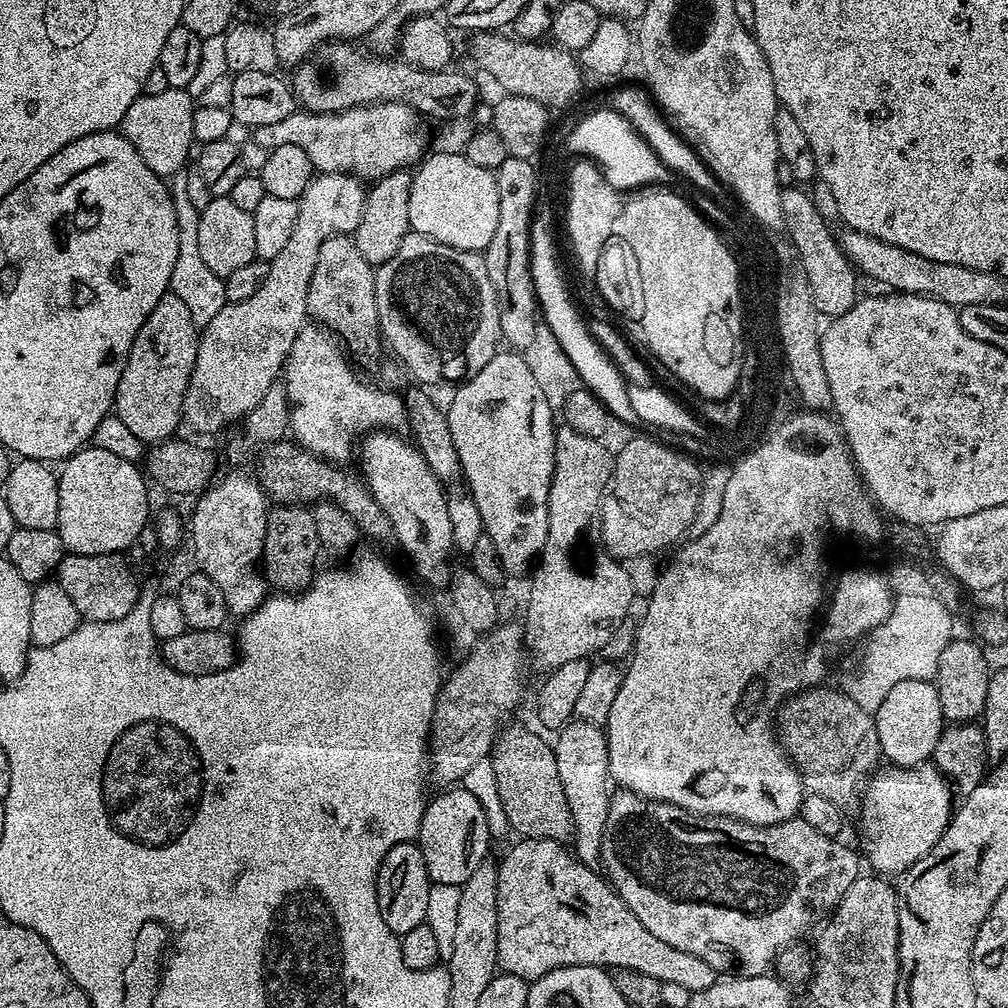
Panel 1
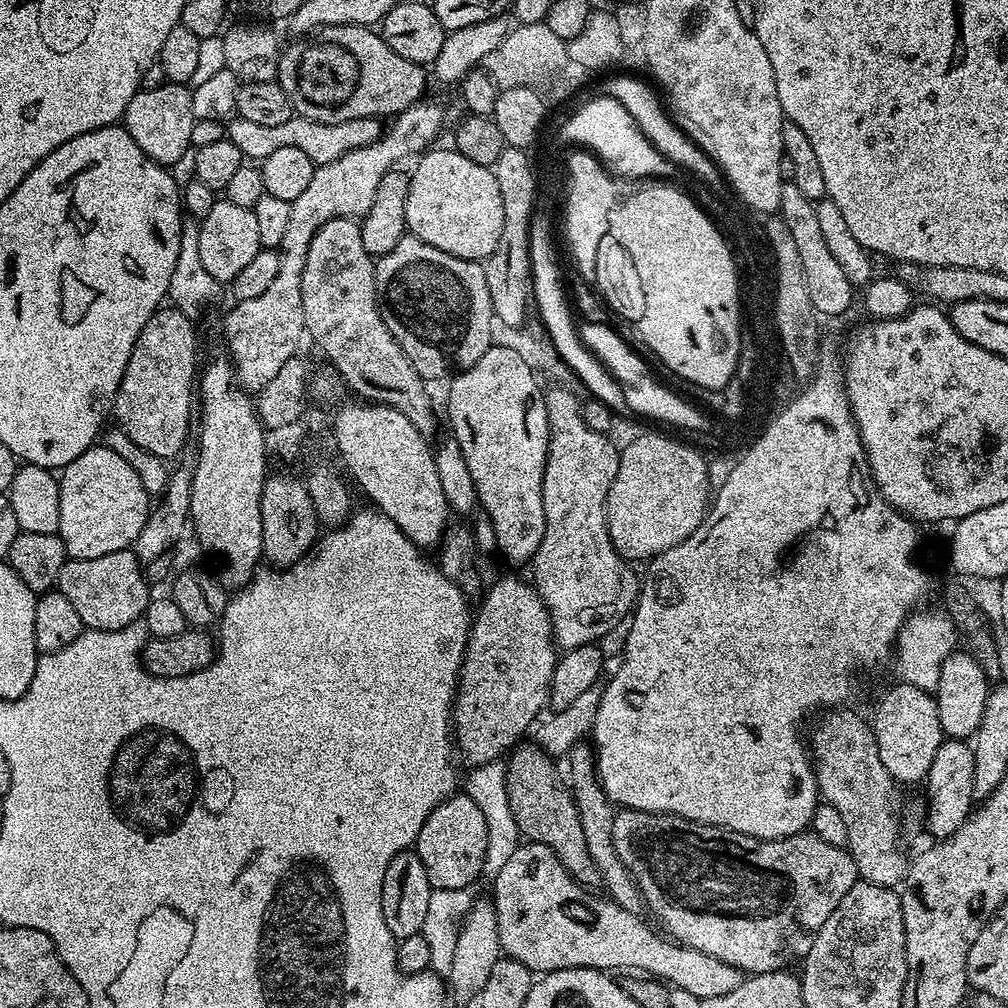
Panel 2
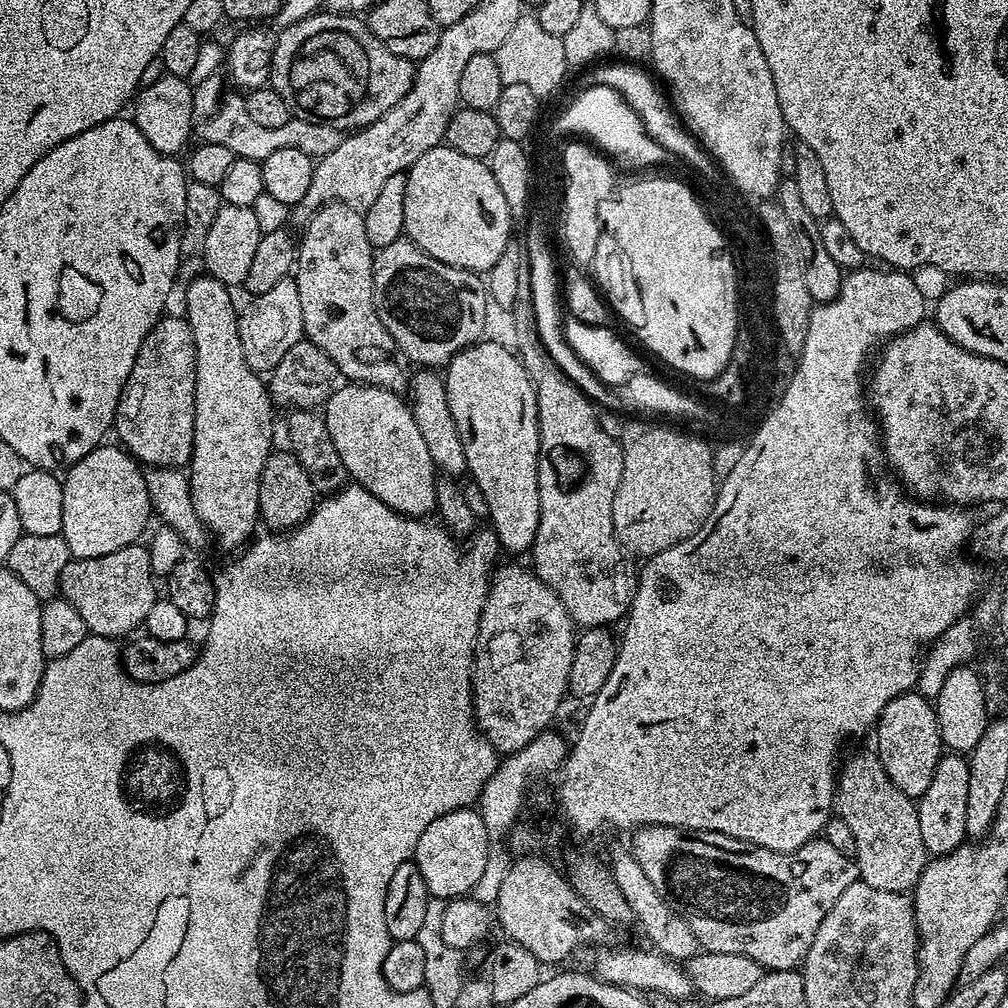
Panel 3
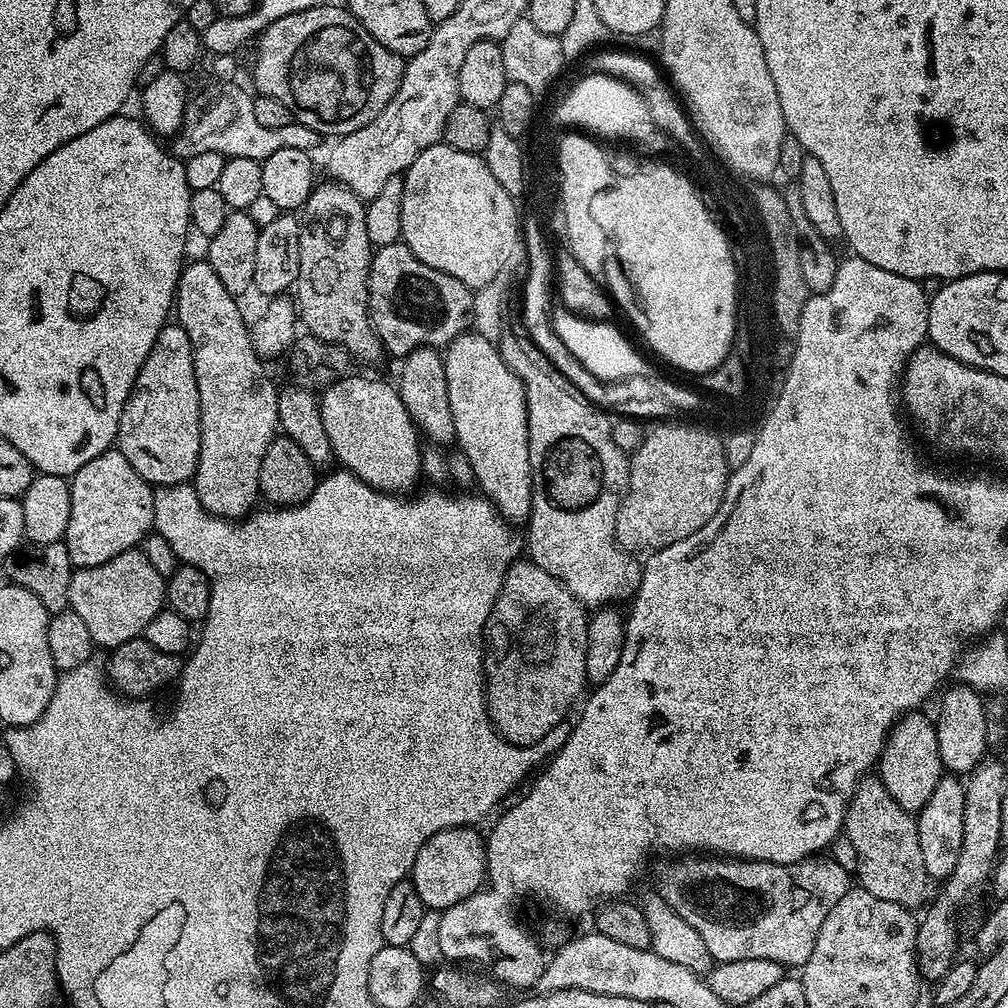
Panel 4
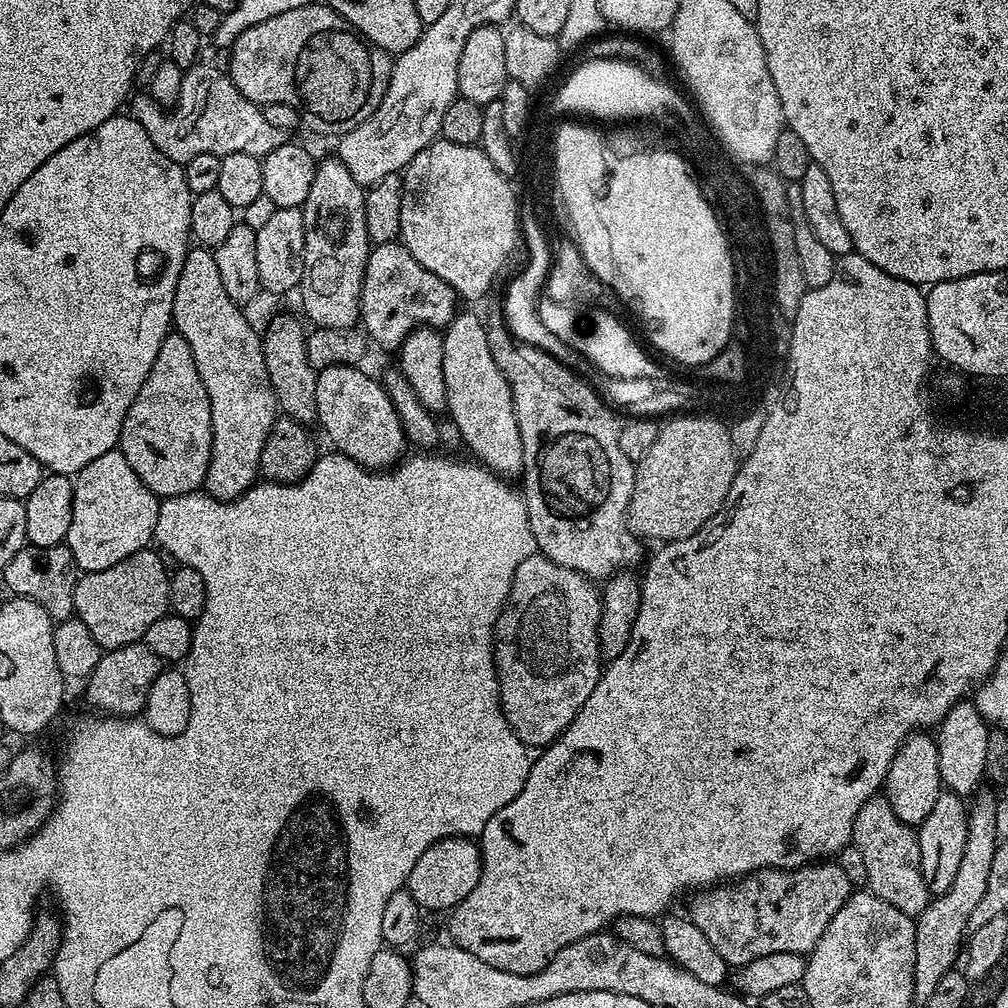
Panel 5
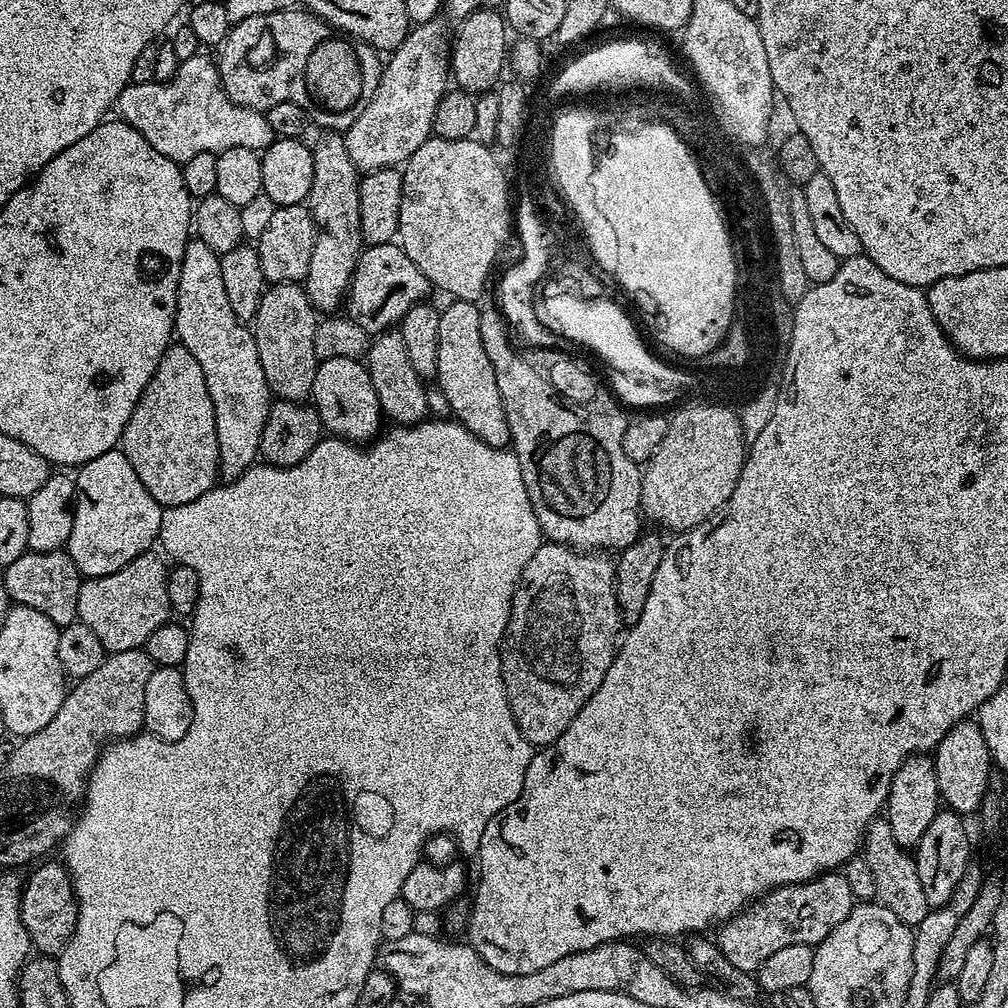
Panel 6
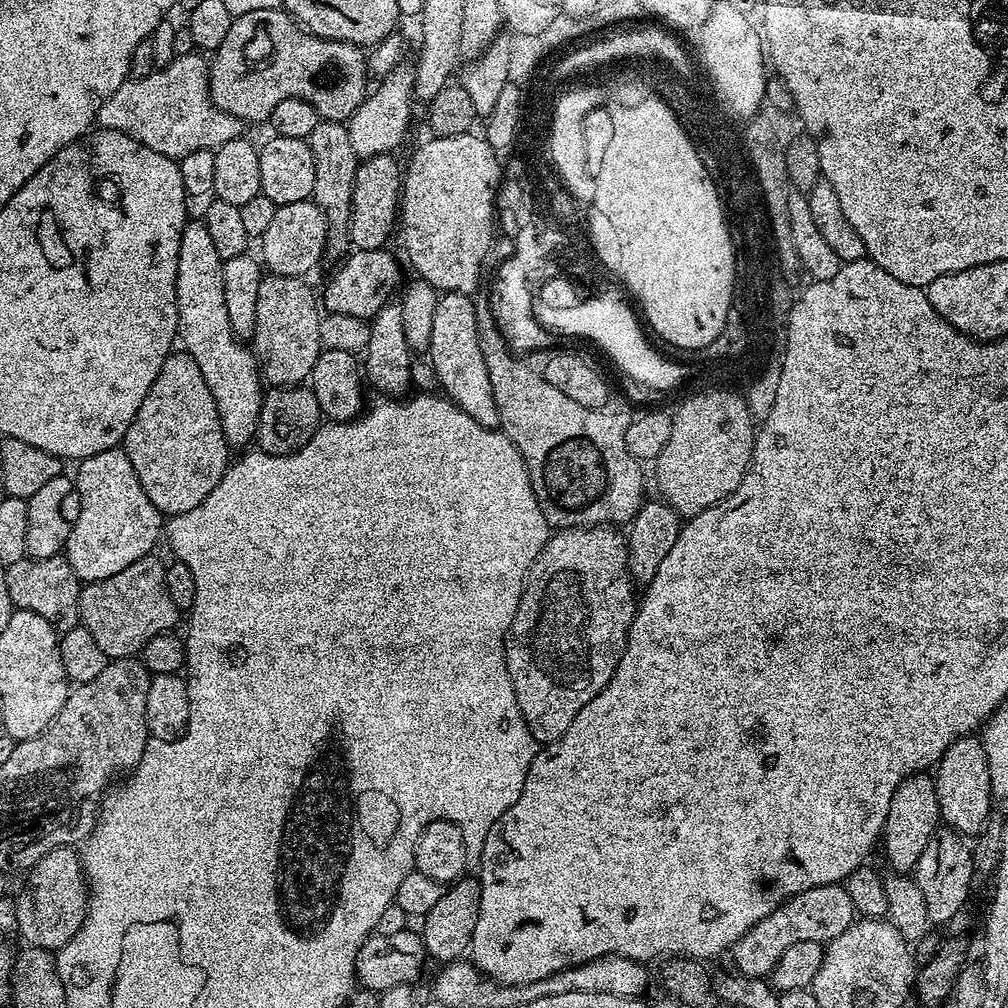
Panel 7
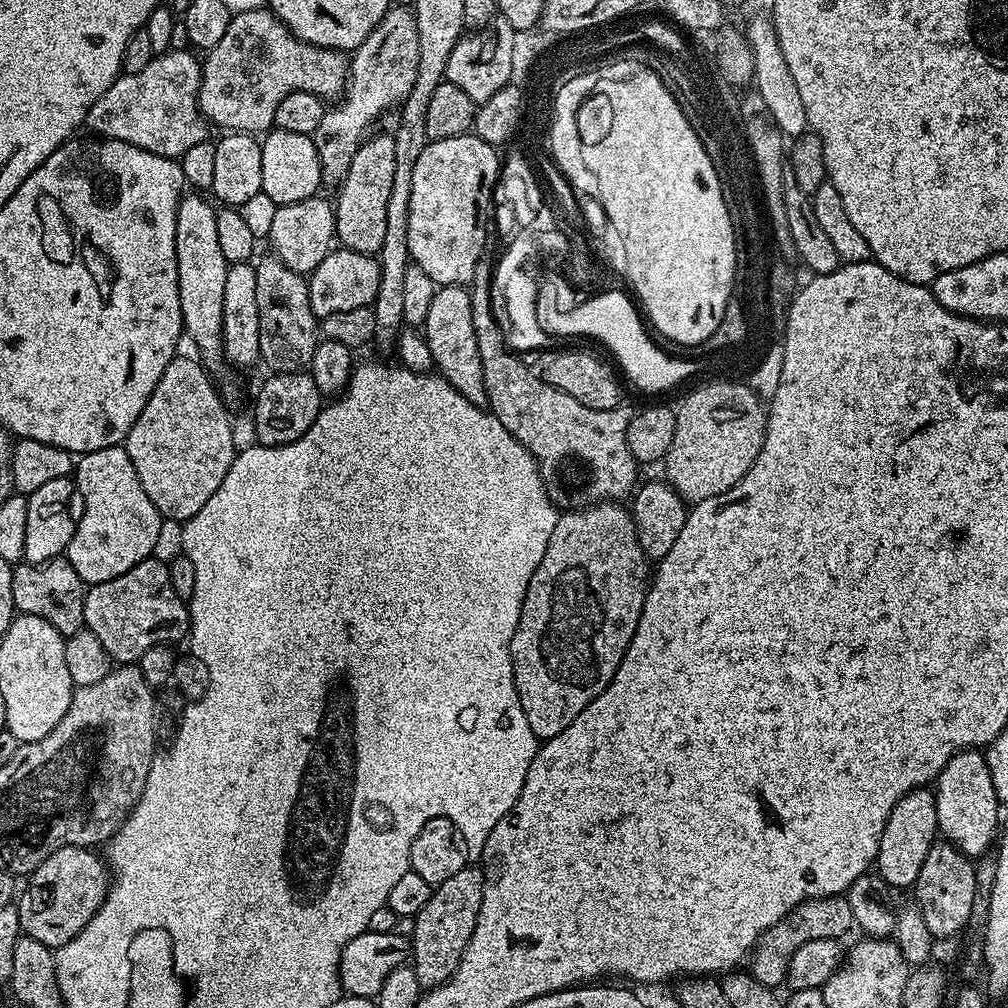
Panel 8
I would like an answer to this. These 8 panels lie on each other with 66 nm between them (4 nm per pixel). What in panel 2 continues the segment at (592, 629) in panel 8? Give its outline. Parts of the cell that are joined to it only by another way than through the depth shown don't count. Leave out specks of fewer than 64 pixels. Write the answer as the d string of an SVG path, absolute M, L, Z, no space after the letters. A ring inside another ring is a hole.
M504 576L501 580L496 580L483 593L482 599L479 601L480 613L475 613L474 619L470 624L470 631L468 634L468 645L464 651L464 661L460 667L460 679L456 681L456 698L452 701L452 726L454 729L454 744L460 752L464 755L464 760L468 766L482 765L492 761L499 761L505 754L511 753L512 749L517 747L525 739L524 736L530 729L541 719L540 711L546 708L548 704L548 692L550 691L550 682L552 675L556 669L556 661L558 659L558 648L554 643L552 635L552 619L546 610L546 606L542 602L540 595L536 593L535 587L527 579L519 580L516 576Z

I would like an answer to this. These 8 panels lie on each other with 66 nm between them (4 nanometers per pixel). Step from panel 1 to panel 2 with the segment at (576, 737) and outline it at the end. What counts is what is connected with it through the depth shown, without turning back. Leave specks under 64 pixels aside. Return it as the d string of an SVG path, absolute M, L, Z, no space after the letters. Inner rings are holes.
M580 742L568 752L566 761L568 761L569 770L572 771L570 787L572 797L576 799L576 809L582 822L582 834L586 834L586 850L590 850L590 858L594 862L594 866L598 866L603 891L615 904L622 906L622 910L630 910L630 914L640 916L645 911L644 900L640 896L634 878L628 873L626 866L622 866L622 860L618 858L618 852L614 850L612 827L616 812L594 771L593 749L587 743Z

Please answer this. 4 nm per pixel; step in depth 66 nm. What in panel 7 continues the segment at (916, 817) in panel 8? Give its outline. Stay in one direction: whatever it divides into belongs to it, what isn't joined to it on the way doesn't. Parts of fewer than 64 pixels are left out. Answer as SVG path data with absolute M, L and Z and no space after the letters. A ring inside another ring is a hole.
M928 774L907 776L898 790L894 790L894 798L890 798L890 810L882 833L884 856L892 867L889 869L896 874L915 873L918 858L922 858L922 850L926 850L926 842L930 842L930 834L934 834L941 824L935 779Z

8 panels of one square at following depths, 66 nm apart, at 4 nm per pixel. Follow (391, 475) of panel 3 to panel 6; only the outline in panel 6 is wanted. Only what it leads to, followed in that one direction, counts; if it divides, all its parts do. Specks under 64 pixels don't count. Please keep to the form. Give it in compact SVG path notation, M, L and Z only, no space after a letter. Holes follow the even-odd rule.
M357 358L320 360L316 365L310 400L320 416L321 425L327 431L329 428L333 437L368 442L381 431L382 413L378 394L374 394L374 382L370 382L367 367Z

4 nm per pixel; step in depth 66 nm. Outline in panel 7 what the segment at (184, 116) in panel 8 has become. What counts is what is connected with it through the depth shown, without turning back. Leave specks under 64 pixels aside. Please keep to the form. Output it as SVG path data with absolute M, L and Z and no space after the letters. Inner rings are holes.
M200 54L176 56L162 69L154 70L148 76L137 76L125 80L112 97L96 112L96 124L100 128L118 130L138 142L142 146L150 146L150 150L158 150L158 154L179 158L186 154L194 154L199 148L221 148L226 142L237 139L241 135L242 122L234 118L234 114L226 114L214 106L208 89L209 61Z

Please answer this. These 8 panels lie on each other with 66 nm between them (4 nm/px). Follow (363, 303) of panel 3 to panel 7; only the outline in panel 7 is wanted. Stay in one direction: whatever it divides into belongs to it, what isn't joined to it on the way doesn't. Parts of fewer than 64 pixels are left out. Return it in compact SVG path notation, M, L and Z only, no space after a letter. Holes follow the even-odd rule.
M321 120L318 126L314 126L307 142L314 154L314 190L311 199L316 201L329 224L327 247L331 251L333 248L334 251L343 253L349 243L346 225L352 209L354 174L358 157L354 154L354 146L350 146L350 134L347 127L334 120Z

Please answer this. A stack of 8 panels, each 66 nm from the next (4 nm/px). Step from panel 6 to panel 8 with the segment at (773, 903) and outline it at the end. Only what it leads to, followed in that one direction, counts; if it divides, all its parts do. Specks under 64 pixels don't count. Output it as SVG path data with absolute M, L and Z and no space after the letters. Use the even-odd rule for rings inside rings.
M843 895L827 896L817 900L803 900L797 908L791 908L779 922L774 926L770 926L770 930L766 930L760 935L760 941L756 943L755 949L750 956L750 965L752 964L750 975L758 982L764 983L768 988L779 989L779 984L783 985L785 983L788 974L788 963L794 958L794 950L798 950L798 946L802 946L806 942L814 942L814 938L830 938L834 940L843 937L843 932L852 927L850 906Z

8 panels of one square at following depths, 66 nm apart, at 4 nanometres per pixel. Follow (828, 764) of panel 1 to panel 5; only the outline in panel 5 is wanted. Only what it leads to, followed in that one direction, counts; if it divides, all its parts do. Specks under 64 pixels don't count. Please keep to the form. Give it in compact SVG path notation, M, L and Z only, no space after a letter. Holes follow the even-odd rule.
M877 794L864 803L858 810L858 818L854 818L851 843L862 850L862 863L866 865L867 887L882 902L890 902L890 906L902 910L902 914L917 917L926 910L930 893L926 886L926 878L922 878L920 865L920 847L913 825L902 822L898 814L894 814L894 806L890 806L887 796Z

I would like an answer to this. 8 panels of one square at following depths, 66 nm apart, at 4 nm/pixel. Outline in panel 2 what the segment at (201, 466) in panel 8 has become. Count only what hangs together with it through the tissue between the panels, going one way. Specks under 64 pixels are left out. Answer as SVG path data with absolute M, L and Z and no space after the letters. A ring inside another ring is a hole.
M175 306L159 308L142 326L116 391L115 423L142 450L150 450L150 454L161 458L176 456L183 450L188 440L188 423L194 420L194 385L198 380L194 325L194 320Z

